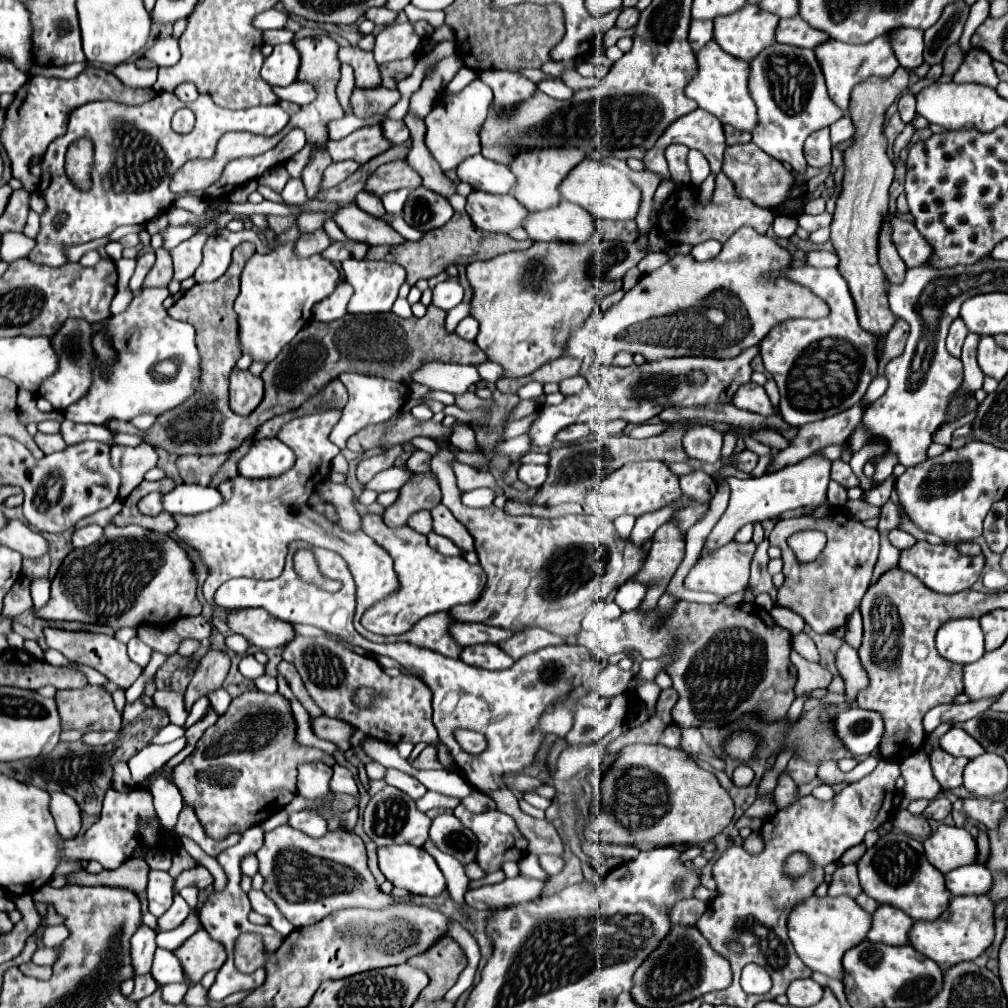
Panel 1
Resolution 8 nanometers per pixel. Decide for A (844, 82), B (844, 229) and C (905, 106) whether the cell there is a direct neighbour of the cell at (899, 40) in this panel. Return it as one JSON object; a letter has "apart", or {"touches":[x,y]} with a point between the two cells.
{"A":{"touches":[893,48]},"B":{"touches":[904,67]},"C":"apart"}

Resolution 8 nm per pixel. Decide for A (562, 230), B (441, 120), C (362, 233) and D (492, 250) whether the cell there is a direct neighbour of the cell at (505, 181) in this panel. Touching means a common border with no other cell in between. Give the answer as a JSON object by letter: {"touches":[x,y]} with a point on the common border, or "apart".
{"A":"apart","B":{"touches":[465,158]},"C":"apart","D":"apart"}

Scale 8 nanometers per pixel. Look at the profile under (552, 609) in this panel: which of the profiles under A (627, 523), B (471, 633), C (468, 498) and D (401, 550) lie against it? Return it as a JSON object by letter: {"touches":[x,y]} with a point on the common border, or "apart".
{"A":{"touches":[619,532]},"B":{"touches":[485,623]},"C":{"touches":[473,507]},"D":{"touches":[481,590]}}

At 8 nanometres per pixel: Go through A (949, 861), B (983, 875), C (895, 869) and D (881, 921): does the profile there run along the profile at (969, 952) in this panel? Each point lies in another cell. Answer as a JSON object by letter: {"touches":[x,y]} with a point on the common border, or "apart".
{"A":"apart","B":{"touches":[968,894]},"C":{"touches":[936,917]},"D":{"touches":[908,931]}}

